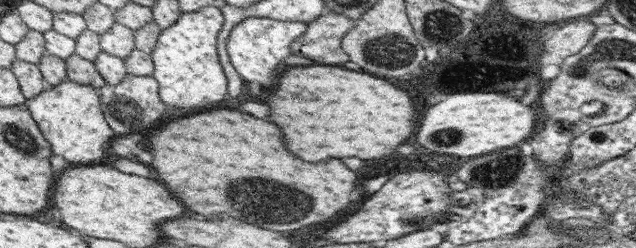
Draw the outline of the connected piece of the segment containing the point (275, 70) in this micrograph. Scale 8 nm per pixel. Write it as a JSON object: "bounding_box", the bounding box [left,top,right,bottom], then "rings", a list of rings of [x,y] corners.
{"bounding_box":[226,16,306,89],"rings":[[[252,16],[244,18],[233,27],[226,42],[230,58],[229,63],[246,81],[258,81],[264,89],[272,89],[276,85],[278,75],[284,71],[284,59],[290,57],[293,41],[306,31],[304,22],[292,20],[278,21],[267,17]]]}

